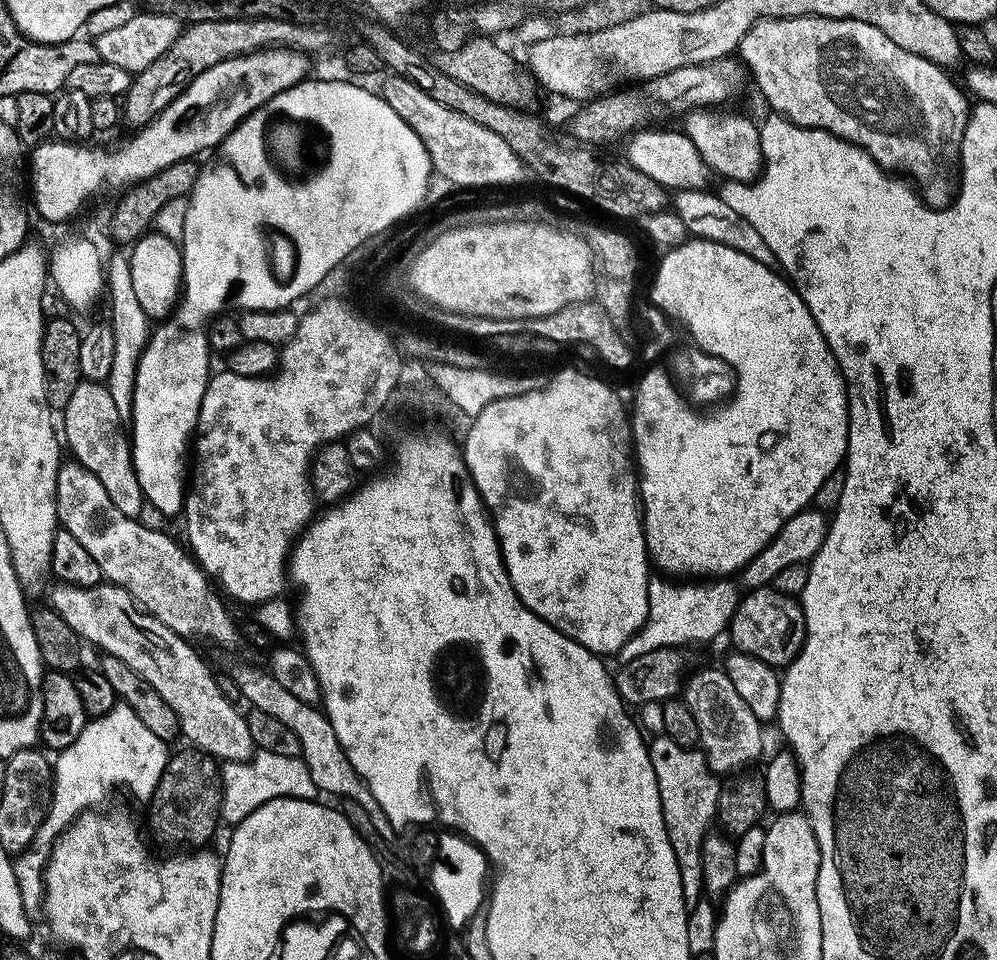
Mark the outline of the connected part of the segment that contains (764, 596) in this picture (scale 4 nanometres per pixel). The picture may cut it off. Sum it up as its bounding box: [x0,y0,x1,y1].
[730,586,808,670]

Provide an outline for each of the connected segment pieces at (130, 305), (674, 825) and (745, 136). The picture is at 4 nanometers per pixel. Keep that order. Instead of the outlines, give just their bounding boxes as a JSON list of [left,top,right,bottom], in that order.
[[106,252,150,418],[648,734,721,909],[682,110,764,182]]

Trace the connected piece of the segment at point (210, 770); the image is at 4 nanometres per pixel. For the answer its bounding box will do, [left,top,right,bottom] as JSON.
[147,750,221,850]

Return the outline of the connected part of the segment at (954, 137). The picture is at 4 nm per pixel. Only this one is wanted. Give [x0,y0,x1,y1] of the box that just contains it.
[738,16,970,210]

